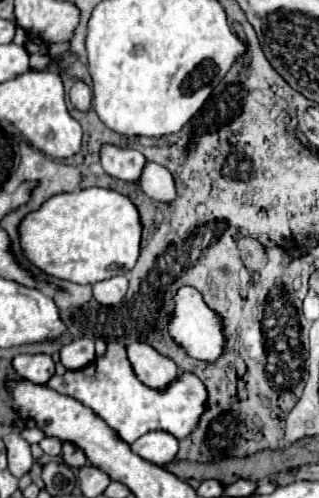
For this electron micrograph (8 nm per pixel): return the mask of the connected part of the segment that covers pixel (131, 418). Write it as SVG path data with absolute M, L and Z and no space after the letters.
M108 342L106 352L96 354L94 362L80 370L66 370L62 376L54 374L46 382L46 386L92 408L92 412L100 416L126 444L132 444L142 434L152 430L164 430L174 438L184 440L198 428L200 416L204 414L208 404L208 392L204 382L190 372L178 372L174 382L170 382L164 390L142 384L136 378L132 364L126 356L126 346L120 342Z

